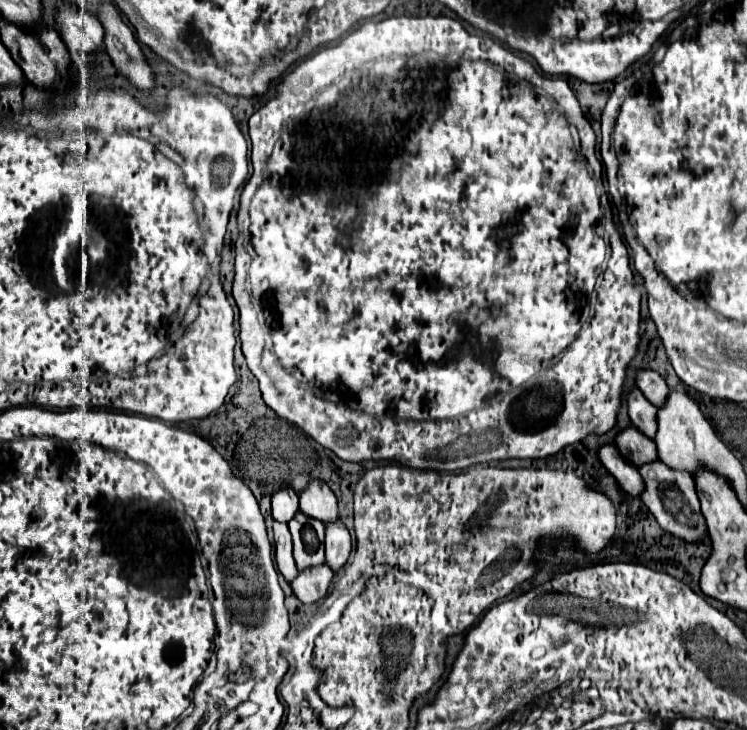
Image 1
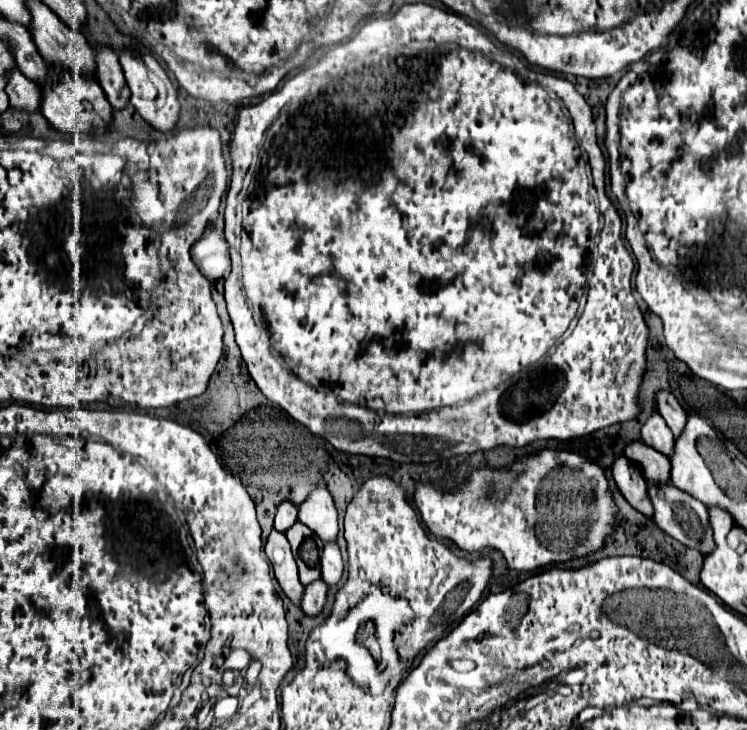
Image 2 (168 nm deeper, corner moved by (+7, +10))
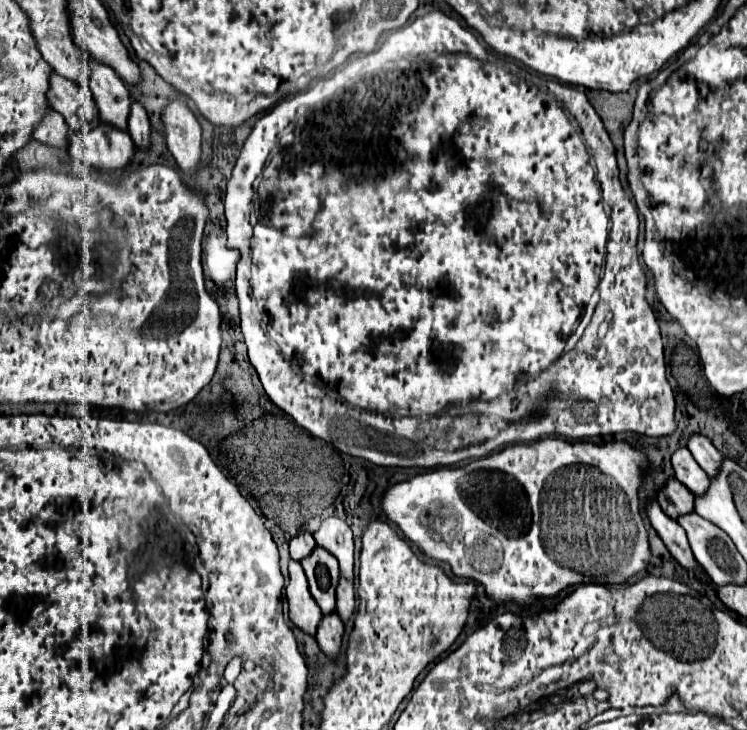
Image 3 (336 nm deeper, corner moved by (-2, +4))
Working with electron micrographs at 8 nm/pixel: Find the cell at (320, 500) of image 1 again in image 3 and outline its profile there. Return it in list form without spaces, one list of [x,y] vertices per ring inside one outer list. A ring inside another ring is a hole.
[[[329,516],[321,522],[313,538],[339,560],[341,574],[345,578],[353,578],[353,534],[347,522],[337,516]]]

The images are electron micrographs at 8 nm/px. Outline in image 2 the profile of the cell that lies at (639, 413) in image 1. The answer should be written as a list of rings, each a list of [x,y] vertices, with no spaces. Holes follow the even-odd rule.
[[[654,412],[642,426],[642,442],[662,452],[664,456],[670,456],[670,452],[674,452],[674,434],[658,412]]]

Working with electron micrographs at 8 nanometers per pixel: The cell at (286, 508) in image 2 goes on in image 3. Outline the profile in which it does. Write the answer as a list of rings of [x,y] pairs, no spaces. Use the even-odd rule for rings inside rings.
[[[299,532],[297,536],[293,536],[293,538],[289,540],[289,552],[291,552],[291,558],[295,558],[295,560],[305,558],[307,554],[311,554],[313,546],[315,546],[313,536],[311,536],[309,532]]]

